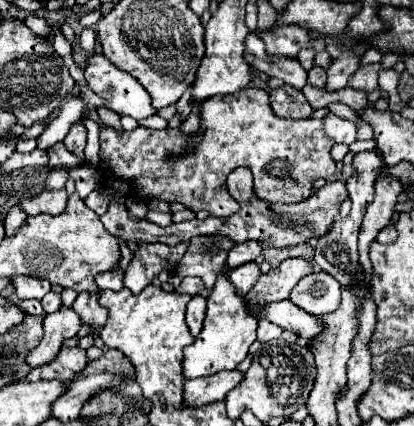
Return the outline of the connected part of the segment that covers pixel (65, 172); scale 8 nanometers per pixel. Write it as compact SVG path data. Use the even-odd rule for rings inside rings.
M56 166L56 170L50 170L46 180L44 180L44 188L46 190L62 190L66 186L70 178L70 166Z

